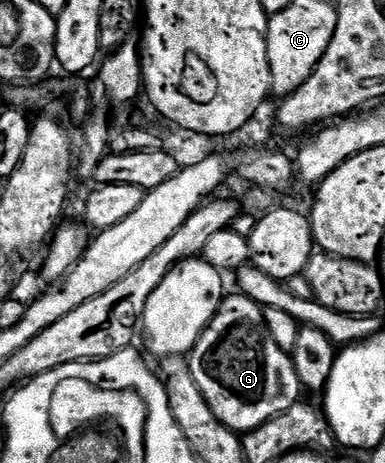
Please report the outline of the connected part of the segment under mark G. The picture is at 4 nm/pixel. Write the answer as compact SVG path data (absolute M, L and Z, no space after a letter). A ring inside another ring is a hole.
M243 295L225 296L220 302L218 311L213 315L207 329L200 335L200 342L192 348L187 358L187 372L191 373L194 383L204 393L206 403L218 415L218 419L228 429L241 435L262 427L267 421L287 413L297 404L298 398L292 390L297 384L296 366L293 358L284 353L274 343L270 331L266 327L264 306L254 303L254 299Z

